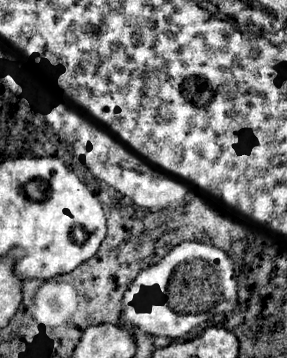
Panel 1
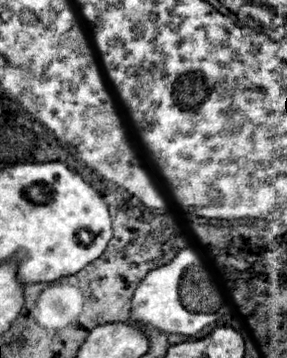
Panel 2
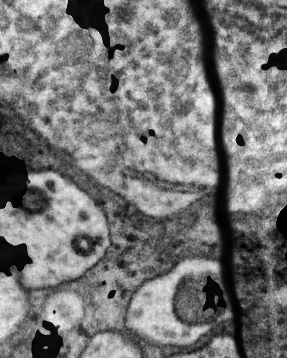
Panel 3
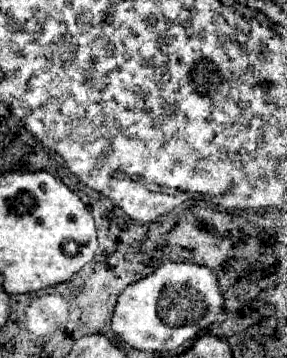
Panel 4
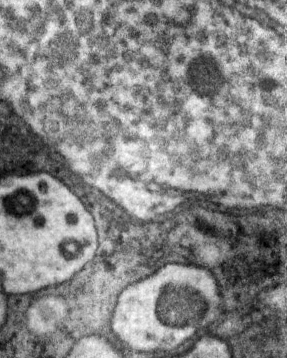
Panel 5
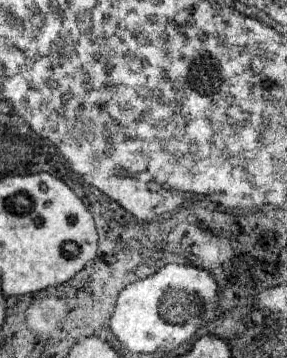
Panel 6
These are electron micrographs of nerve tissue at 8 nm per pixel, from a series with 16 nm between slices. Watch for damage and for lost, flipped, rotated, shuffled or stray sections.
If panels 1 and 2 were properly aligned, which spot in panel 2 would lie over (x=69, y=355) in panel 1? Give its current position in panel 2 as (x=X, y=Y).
(x=74, y=356)

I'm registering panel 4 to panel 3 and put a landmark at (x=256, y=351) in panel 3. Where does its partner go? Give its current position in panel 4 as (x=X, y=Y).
(x=265, y=349)

